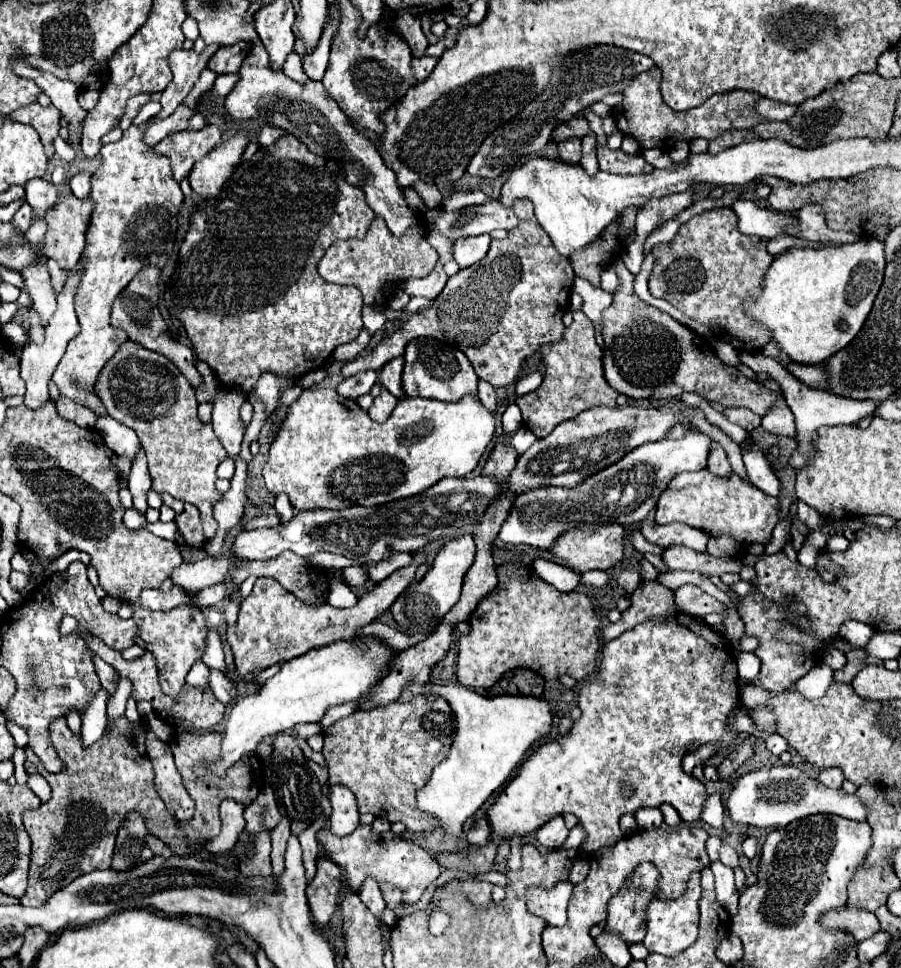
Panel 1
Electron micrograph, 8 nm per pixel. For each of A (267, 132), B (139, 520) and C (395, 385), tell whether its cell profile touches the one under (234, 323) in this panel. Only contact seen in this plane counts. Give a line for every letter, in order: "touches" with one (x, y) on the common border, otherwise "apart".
A: touches (275, 141)
B: apart
C: apart

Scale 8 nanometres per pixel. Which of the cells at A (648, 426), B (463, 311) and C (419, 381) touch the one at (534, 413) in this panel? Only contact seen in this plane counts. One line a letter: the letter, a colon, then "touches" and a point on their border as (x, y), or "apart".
A: touches (576, 416)
B: touches (553, 342)
C: apart

